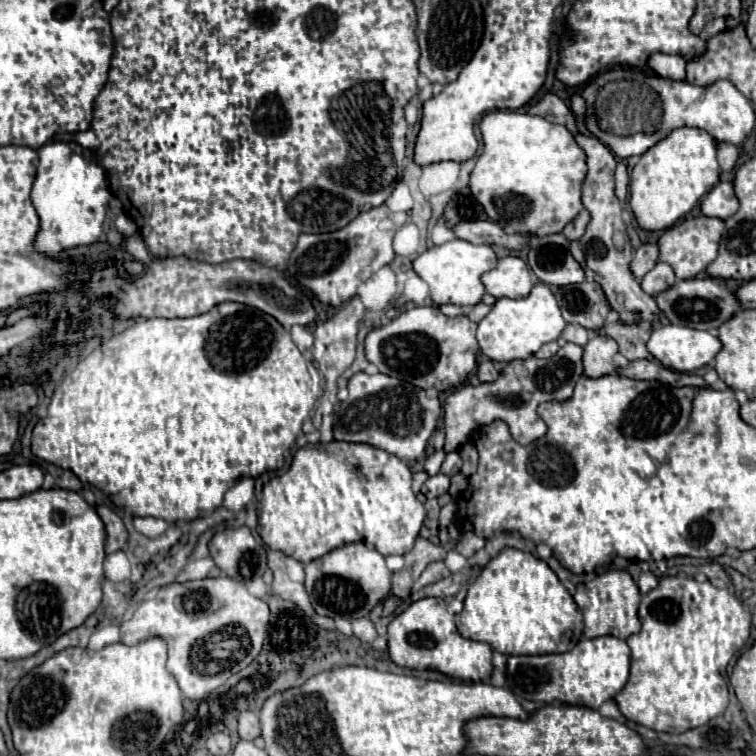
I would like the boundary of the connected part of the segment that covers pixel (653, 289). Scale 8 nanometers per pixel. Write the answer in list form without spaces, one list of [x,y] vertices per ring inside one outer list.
[[[658,262],[644,278],[642,278],[642,290],[650,296],[656,296],[668,288],[672,288],[672,284],[676,282],[676,276],[674,276],[674,270],[664,264],[664,262]]]

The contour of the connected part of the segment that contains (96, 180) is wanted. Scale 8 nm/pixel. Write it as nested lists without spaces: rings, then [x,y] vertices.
[[[52,142],[44,144],[38,154],[40,164],[32,188],[32,204],[40,216],[36,250],[54,256],[76,246],[90,246],[98,242],[112,194],[108,190],[106,172],[94,152],[88,152],[88,148],[82,148],[76,142]]]

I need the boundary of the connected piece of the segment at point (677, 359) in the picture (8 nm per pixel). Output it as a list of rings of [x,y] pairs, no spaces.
[[[674,324],[654,328],[648,340],[648,352],[676,372],[694,372],[710,364],[720,348],[716,334]]]

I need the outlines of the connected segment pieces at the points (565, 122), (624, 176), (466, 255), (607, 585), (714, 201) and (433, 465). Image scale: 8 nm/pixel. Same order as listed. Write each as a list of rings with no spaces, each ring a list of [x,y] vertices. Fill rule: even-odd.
[[[546,94],[540,102],[536,102],[536,104],[530,108],[530,114],[542,116],[542,118],[546,118],[548,122],[554,122],[554,124],[562,124],[562,126],[566,126],[572,134],[578,134],[578,130],[576,130],[576,118],[574,118],[572,110],[566,106],[564,100],[560,100],[560,98],[554,96],[554,94]]]
[[[618,162],[618,168],[616,168],[616,196],[624,202],[628,196],[628,187],[630,182],[629,173],[626,172],[626,166],[622,162]]]
[[[452,240],[442,246],[428,248],[414,260],[416,274],[430,286],[430,298],[434,304],[456,304],[456,306],[474,306],[484,296],[484,284],[480,276],[496,266],[498,258],[488,244],[472,244],[466,240]]]
[[[608,570],[587,583],[579,584],[573,599],[583,613],[585,638],[610,634],[610,636],[626,640],[628,636],[640,630],[640,620],[638,620],[640,592],[636,582],[626,570]]]
[[[718,182],[708,196],[704,196],[700,204],[700,212],[710,218],[720,218],[726,220],[738,210],[738,200],[734,196],[734,186],[732,182]]]
[[[436,450],[436,452],[432,452],[432,454],[426,458],[424,470],[428,472],[428,476],[434,476],[434,474],[440,472],[440,466],[442,466],[442,462],[444,462],[444,456],[446,456],[444,450]]]

